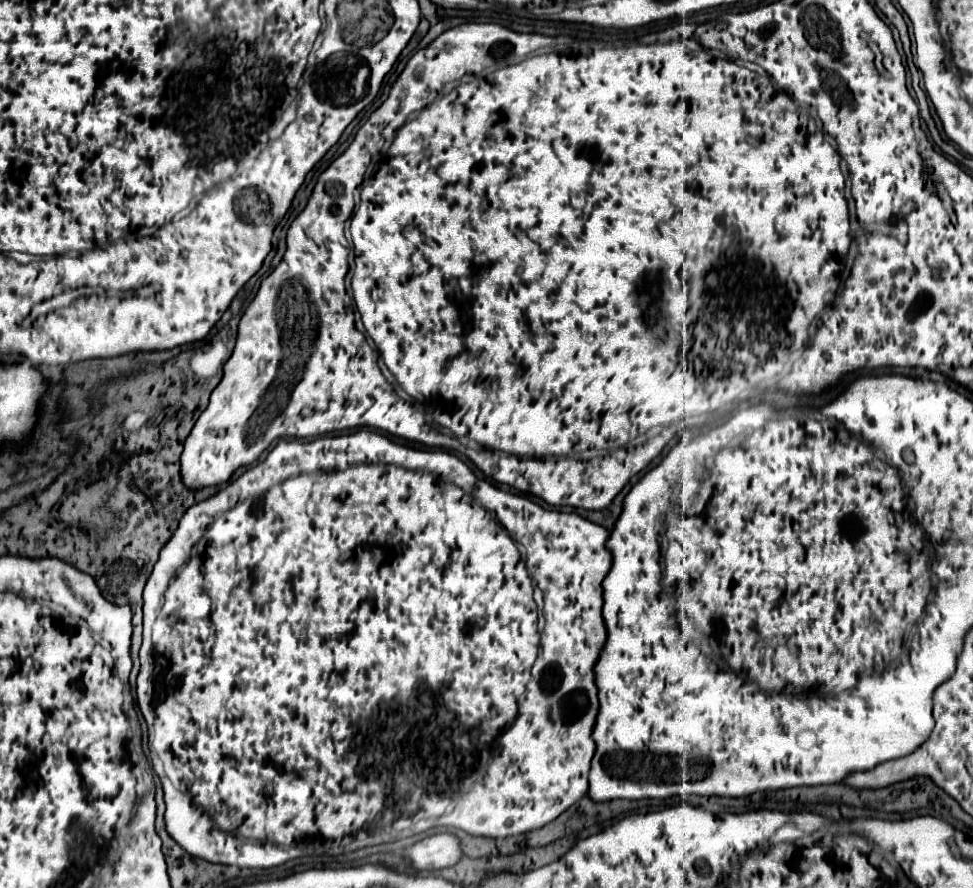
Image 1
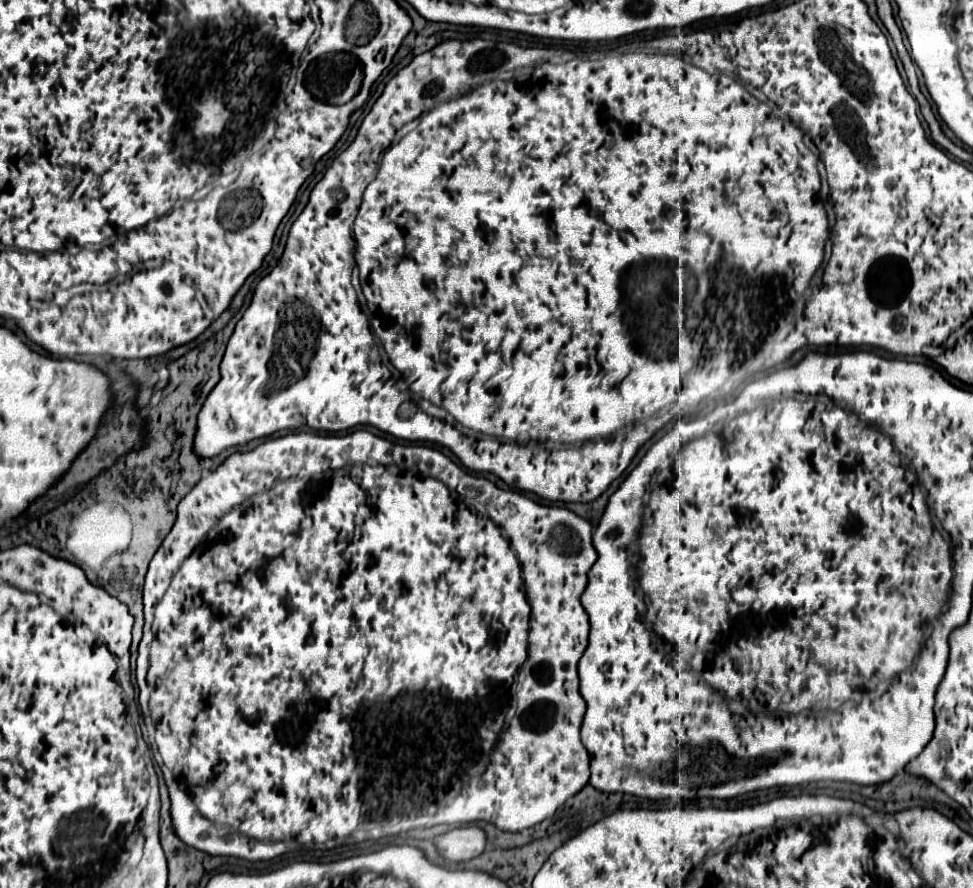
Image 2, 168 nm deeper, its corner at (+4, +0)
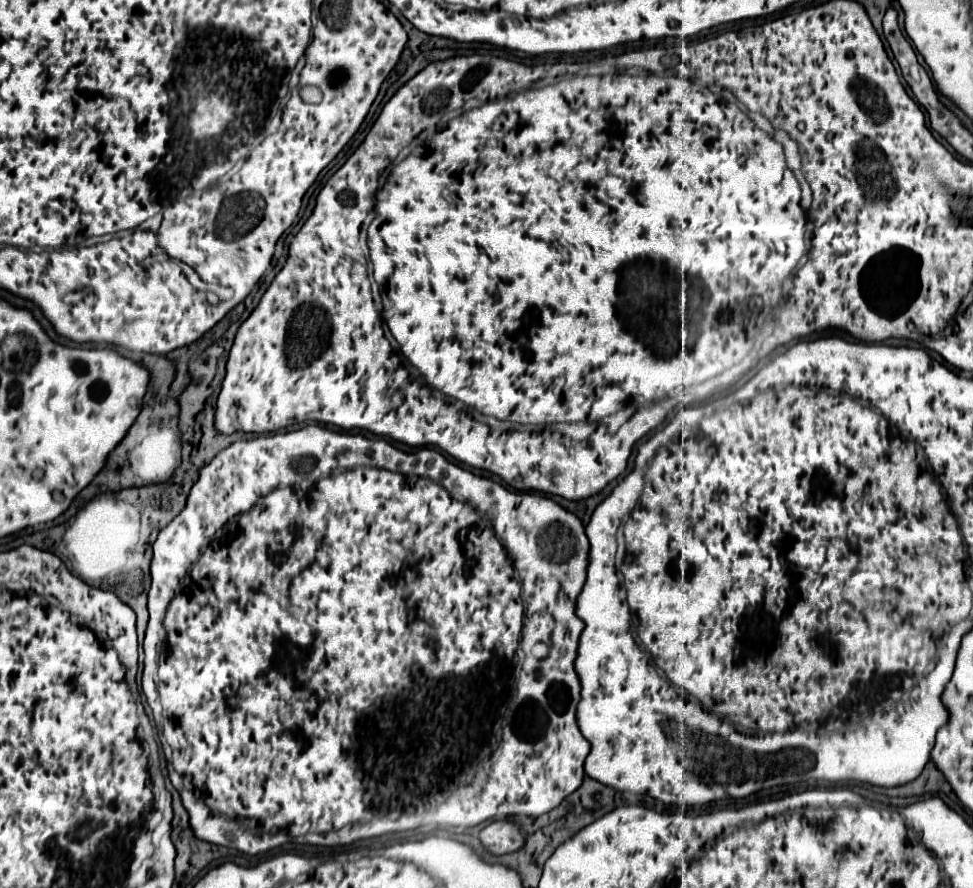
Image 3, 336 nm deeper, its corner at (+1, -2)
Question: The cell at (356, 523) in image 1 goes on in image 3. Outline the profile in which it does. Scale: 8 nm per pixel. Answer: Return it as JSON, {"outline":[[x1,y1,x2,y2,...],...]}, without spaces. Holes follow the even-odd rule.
{"outline":[[310,424,296,431,278,431,276,435,238,441,232,443,226,451,218,453,218,457,214,457,214,461,202,469,182,513,166,529,160,531,154,543,154,559,150,565,151,587,147,597,149,621,143,641,142,692,146,695,148,703,154,703,160,693,160,703,164,709,162,733,168,745,172,747,172,765,176,773,182,777,182,783,186,785,180,797,190,815,190,827,194,831,194,837,248,855,258,855,274,847,280,847,290,839,306,845,336,847,350,845,360,837,368,839,370,835,378,837,386,833,416,829,420,825,468,829,488,819,502,821,514,815,536,819,556,809,570,793,574,793,582,785,582,765,590,751,590,745,582,737,576,723,580,679,574,671,578,643,584,631,584,621,578,619,574,611,576,599,586,581,588,551,590,545,582,521,574,513,560,507,556,501,542,495,516,493,492,479,484,479,480,475,476,477,474,473,458,465,452,465,438,451,431,448,422,447,419,451,404,453,386,443,384,439,372,441,364,435,340,433,319,424],[346,453,350,453,350,459,346,459],[416,473,422,477,418,477],[480,513,482,517,486,517,486,521,490,521,490,525,494,525,494,531,480,517],[494,533,498,533,498,537],[506,551,510,553,510,557],[510,559,514,561,514,569,518,569,518,575,522,577,522,599,520,583,514,577],[522,600,526,606,524,631],[162,637,166,637,164,647],[538,643,548,647,546,655,540,659,532,651],[520,646,526,651,526,661,520,671,512,715,506,715,502,731,498,721,498,699,482,699,478,669,486,667,494,659,508,657,506,653,516,653],[160,649,166,649,162,657],[536,693,542,693,540,701,536,699],[486,759,488,763,482,765],[474,761,476,771,432,771,474,769],[358,823,368,827,364,835,358,831,350,833,350,829]]}

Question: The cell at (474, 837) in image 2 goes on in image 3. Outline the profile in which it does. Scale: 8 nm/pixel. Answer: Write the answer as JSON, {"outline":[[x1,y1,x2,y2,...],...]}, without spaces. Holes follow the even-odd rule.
{"outline":[[494,821,494,823,486,825,478,833,478,839,480,839,482,847,492,855,512,853,524,845,524,837,520,833,520,827,510,821]]}

